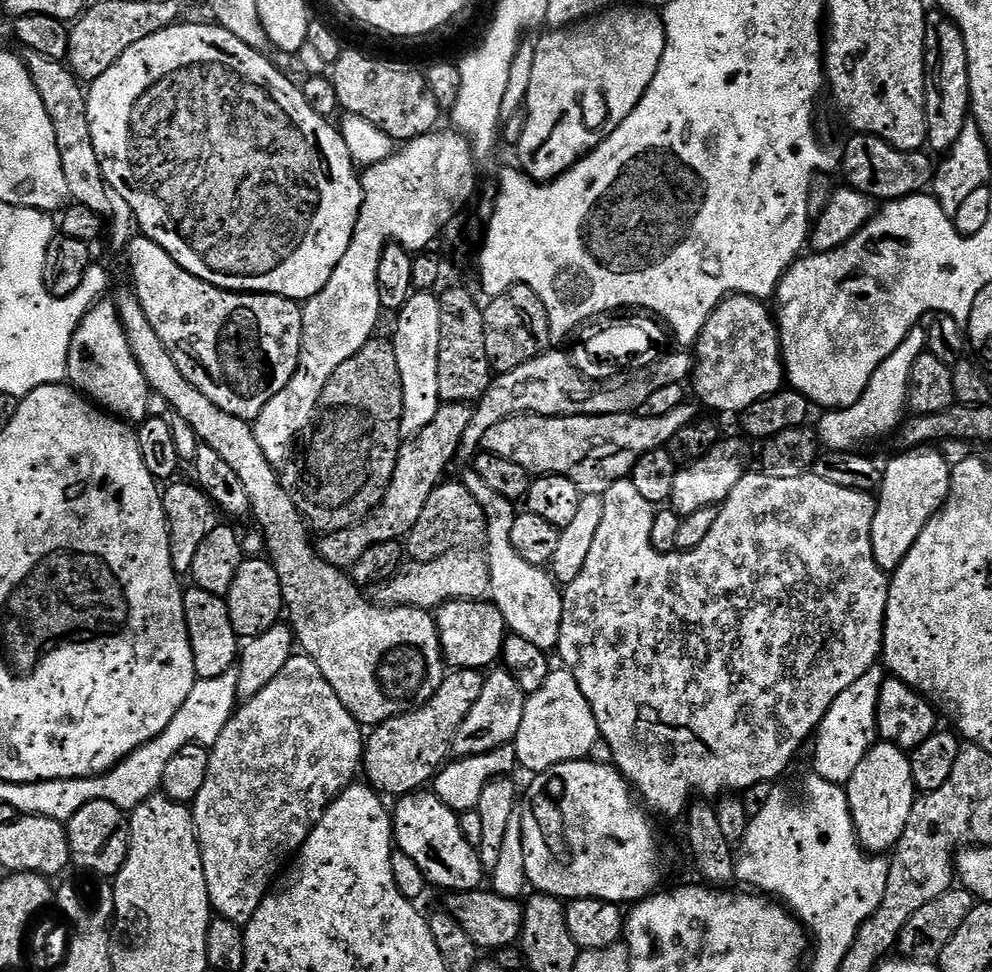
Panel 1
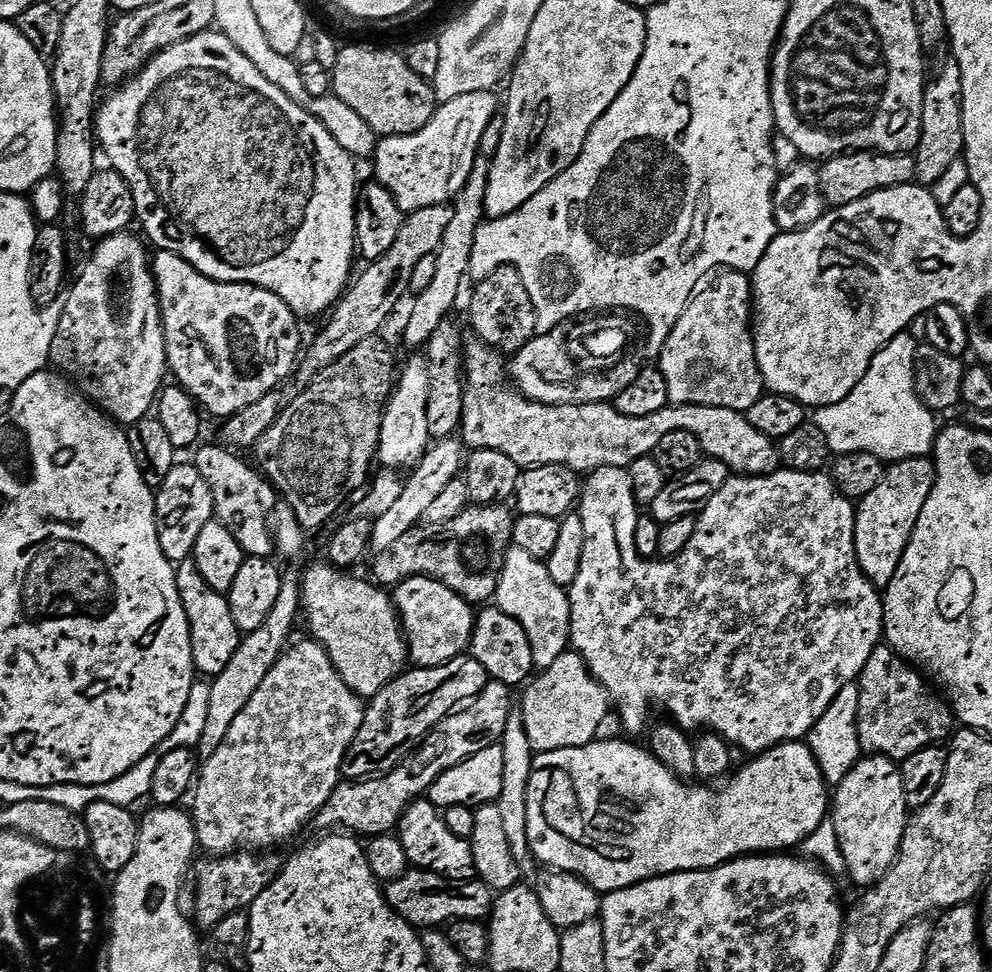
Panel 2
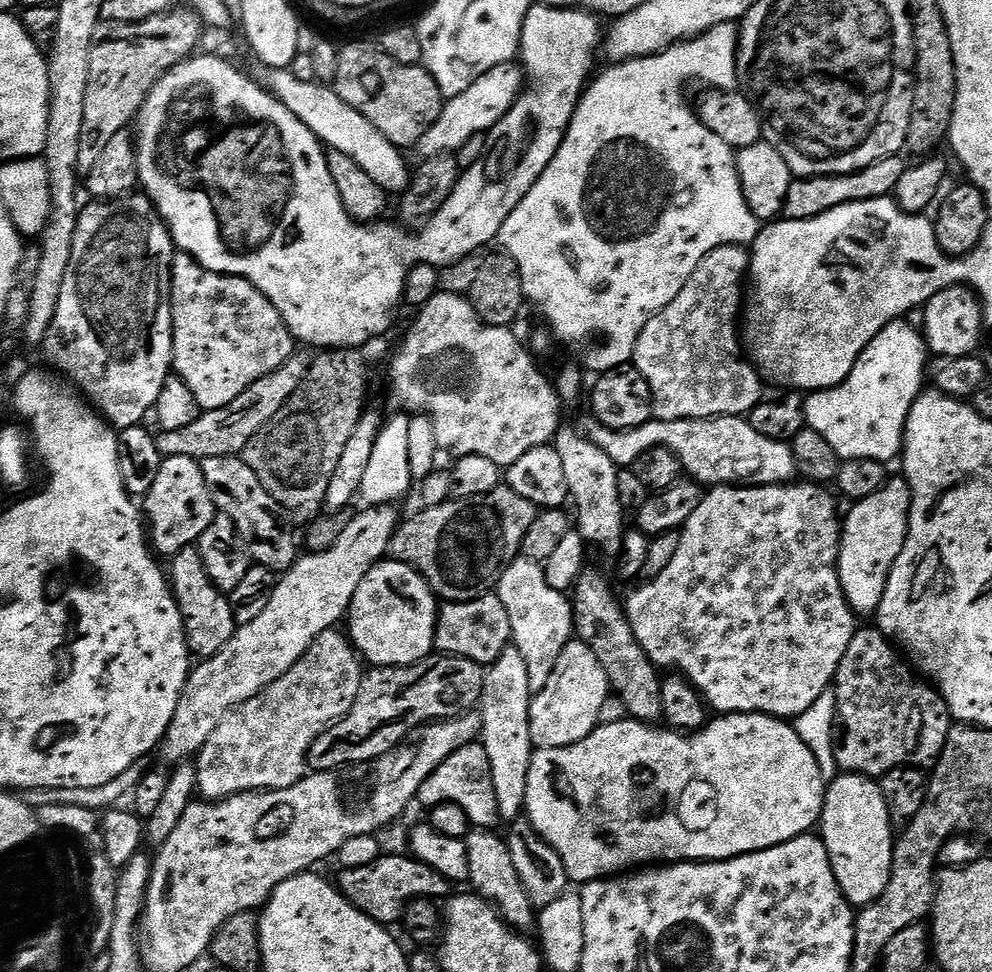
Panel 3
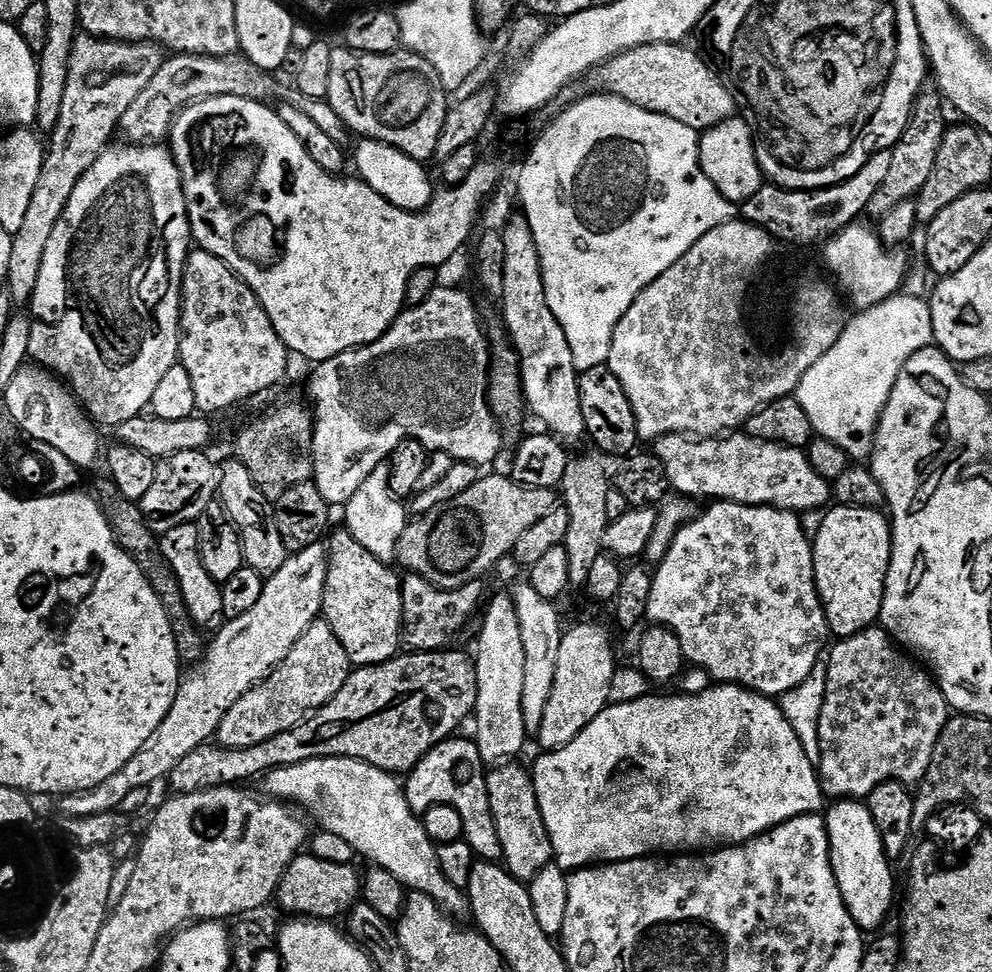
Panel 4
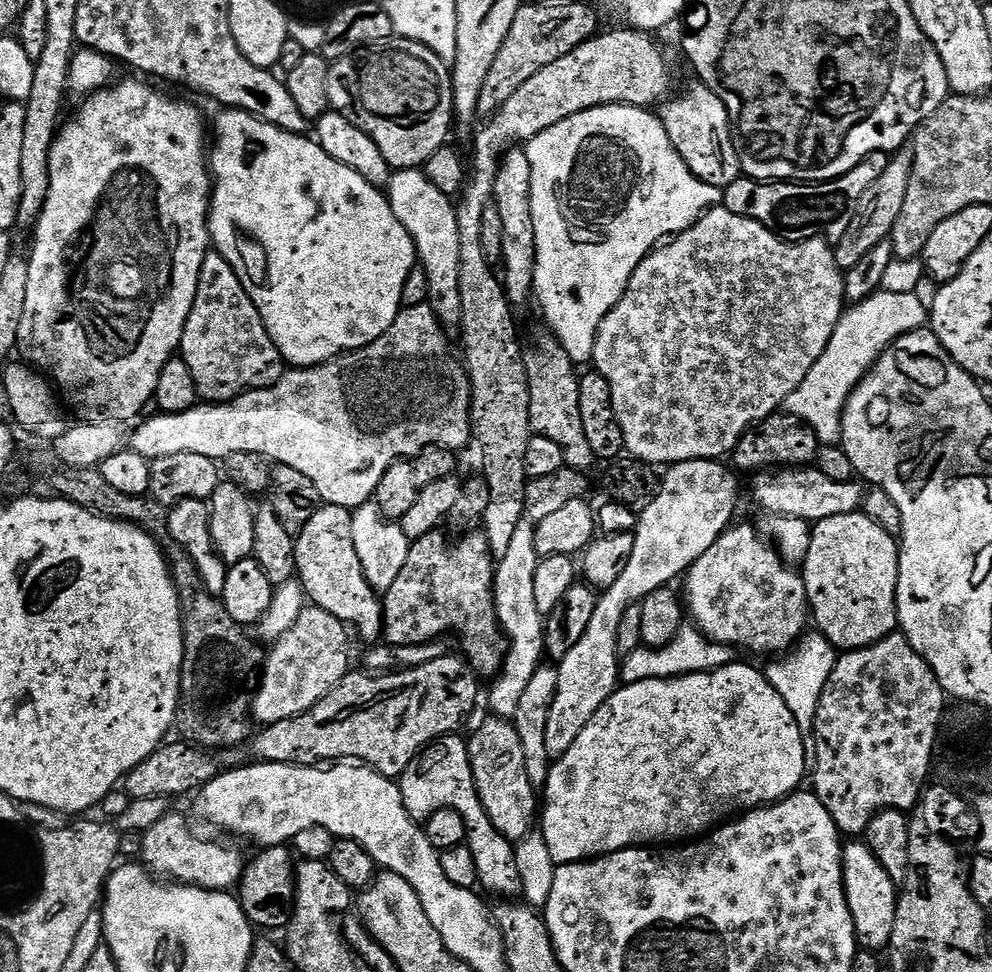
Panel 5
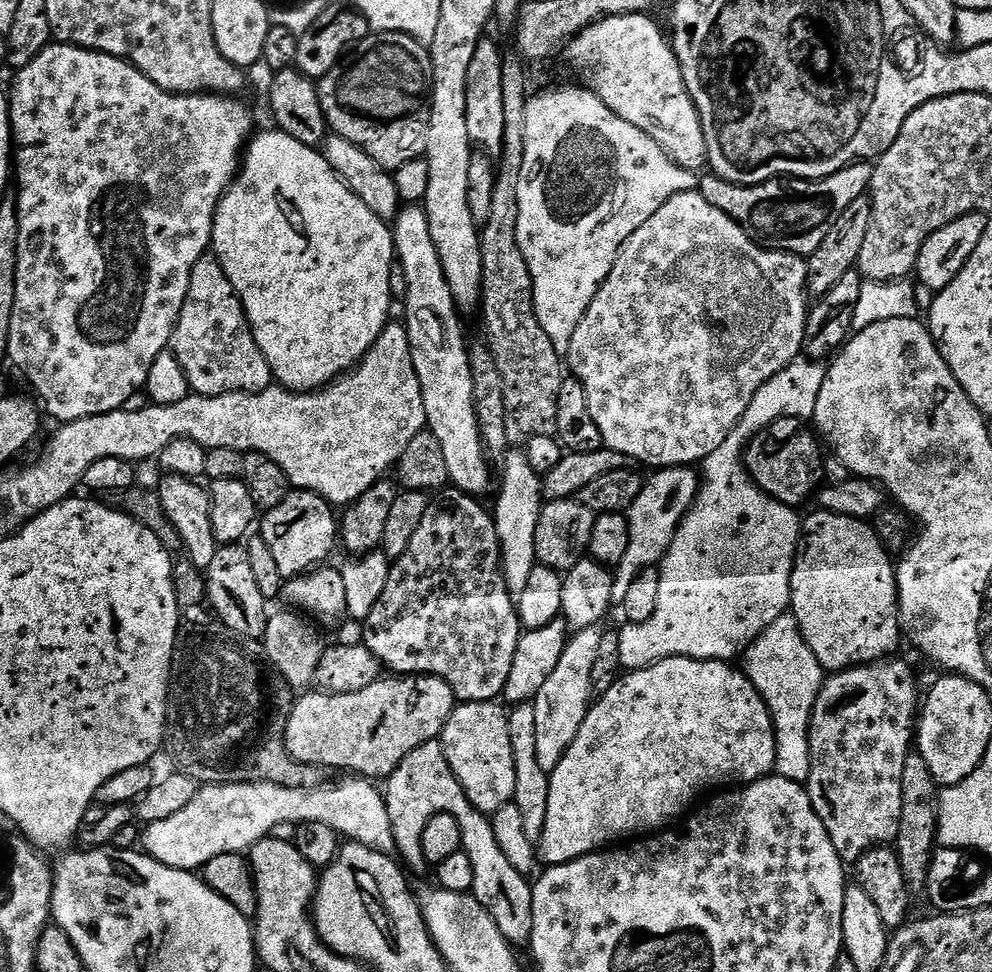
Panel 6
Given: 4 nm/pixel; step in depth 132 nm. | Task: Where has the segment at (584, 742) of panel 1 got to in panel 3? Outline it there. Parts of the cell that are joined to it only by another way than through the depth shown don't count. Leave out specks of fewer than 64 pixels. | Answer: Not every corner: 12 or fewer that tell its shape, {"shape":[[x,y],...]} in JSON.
{"shape":[[582,641],[530,706],[536,748],[582,742],[610,695]]}

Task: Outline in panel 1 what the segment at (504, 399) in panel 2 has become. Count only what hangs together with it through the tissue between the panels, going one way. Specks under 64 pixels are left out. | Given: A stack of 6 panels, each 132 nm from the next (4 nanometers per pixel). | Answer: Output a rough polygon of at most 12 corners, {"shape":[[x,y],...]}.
{"shape":[[511,416],[482,448],[581,490],[627,477],[697,419]]}

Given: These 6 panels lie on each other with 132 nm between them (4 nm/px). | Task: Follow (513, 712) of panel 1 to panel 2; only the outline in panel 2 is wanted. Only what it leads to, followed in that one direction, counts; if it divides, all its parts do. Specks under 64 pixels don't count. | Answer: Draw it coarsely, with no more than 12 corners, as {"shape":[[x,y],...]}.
{"shape":[[488,683],[385,776],[339,784],[315,827],[395,833],[443,772],[501,743],[513,689]]}

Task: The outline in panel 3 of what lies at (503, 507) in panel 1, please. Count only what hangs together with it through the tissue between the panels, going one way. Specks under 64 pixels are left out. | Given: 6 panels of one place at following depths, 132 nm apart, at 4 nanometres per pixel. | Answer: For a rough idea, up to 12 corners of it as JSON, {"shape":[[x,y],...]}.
{"shape":[[518,558],[498,595],[533,693],[574,638],[572,602]]}

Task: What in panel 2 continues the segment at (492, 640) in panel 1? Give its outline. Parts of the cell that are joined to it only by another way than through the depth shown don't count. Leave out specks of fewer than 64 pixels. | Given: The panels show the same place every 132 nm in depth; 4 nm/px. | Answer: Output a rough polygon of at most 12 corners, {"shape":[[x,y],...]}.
{"shape":[[409,576],[394,603],[415,667],[469,651],[476,612],[441,580]]}

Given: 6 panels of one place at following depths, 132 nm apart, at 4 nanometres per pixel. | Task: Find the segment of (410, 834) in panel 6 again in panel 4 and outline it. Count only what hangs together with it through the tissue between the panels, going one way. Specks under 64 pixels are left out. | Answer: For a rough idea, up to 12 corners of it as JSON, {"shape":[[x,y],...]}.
{"shape":[[449,738],[407,773],[409,806],[458,810],[479,859],[503,854],[475,739]]}

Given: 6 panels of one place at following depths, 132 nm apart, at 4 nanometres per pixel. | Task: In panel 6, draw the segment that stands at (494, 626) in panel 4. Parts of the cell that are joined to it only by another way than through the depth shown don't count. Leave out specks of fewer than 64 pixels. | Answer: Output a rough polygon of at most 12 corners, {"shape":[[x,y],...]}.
{"shape":[[527,451],[503,457],[494,507],[513,597],[538,566],[542,476]]}

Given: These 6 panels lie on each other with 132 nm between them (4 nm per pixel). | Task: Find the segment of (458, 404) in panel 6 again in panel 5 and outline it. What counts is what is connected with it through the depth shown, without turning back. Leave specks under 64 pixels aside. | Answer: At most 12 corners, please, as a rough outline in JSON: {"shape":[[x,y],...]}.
{"shape":[[399,169],[388,205],[415,244],[441,325],[459,325],[451,197]]}

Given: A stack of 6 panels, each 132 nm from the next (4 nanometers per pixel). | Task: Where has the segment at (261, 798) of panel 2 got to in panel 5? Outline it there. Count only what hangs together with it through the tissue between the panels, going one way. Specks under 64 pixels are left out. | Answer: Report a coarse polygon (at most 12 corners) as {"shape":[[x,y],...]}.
{"shape":[[305,606],[262,664],[250,716],[309,712],[345,676],[346,625]]}

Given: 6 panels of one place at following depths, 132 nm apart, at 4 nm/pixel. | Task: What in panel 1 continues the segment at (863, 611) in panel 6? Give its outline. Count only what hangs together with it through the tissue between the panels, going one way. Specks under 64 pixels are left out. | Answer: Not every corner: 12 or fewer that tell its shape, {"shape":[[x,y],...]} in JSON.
{"shape":[[935,447],[882,468],[870,542],[895,572],[948,498]]}

